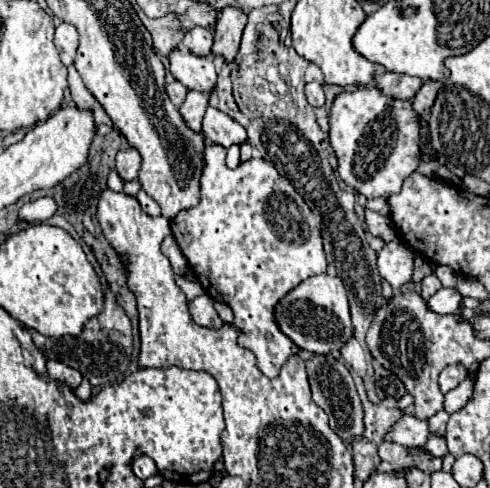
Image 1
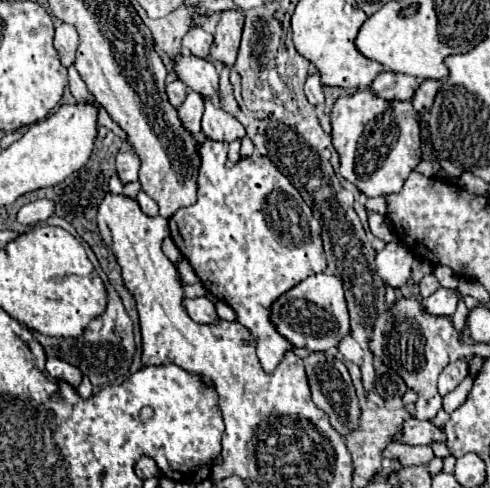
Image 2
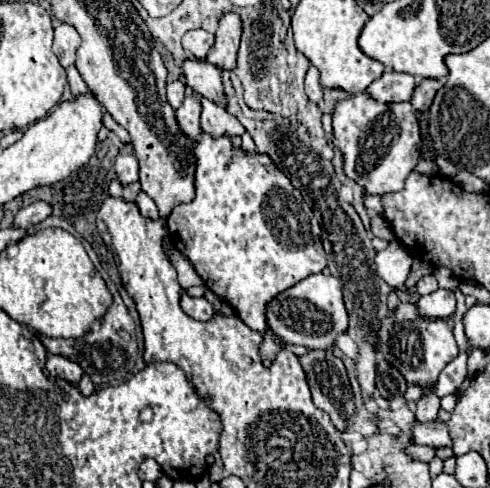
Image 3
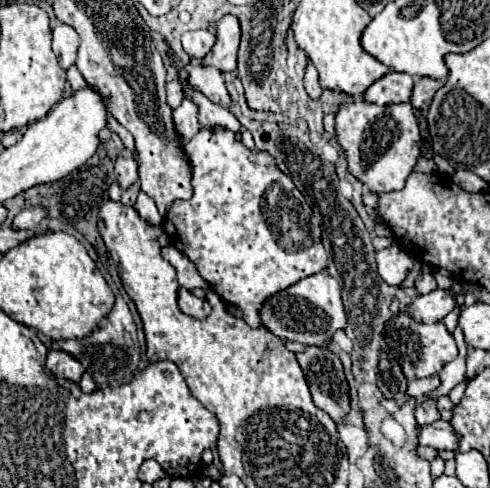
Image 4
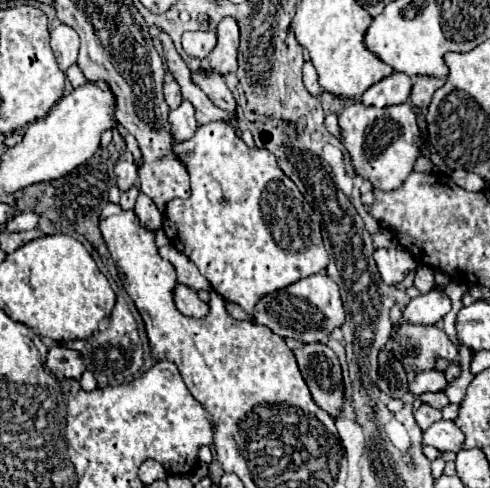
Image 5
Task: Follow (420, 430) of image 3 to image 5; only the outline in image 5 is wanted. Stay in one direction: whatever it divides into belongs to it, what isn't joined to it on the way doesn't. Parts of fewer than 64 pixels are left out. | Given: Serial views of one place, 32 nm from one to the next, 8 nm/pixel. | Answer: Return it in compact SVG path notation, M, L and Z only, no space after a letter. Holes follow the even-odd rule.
M440 420L422 432L422 444L434 446L440 452L444 450L458 452L462 442L464 442L464 434L452 422L446 422L446 420Z

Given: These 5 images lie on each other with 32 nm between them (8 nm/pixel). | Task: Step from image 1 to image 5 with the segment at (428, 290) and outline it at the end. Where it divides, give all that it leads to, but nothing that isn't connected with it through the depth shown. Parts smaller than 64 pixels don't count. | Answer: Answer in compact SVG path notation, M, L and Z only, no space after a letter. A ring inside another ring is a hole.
M420 266L418 272L416 272L416 278L414 278L414 286L420 294L426 294L430 290L436 288L436 282L434 282L434 270L428 268L428 266Z

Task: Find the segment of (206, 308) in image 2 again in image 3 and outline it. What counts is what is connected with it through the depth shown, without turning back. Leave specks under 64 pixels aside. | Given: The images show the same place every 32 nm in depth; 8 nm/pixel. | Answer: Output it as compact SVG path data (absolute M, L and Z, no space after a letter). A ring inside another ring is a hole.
M182 292L180 306L184 308L184 312L190 318L194 318L198 322L208 322L214 318L214 306L206 298L190 298L186 292Z

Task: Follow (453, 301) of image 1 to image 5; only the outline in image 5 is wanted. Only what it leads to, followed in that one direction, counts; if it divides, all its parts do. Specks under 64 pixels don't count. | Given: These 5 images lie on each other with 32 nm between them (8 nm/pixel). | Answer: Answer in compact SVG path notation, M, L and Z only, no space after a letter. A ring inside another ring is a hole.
M432 290L428 294L420 294L412 298L404 310L402 316L408 318L414 324L436 324L440 322L448 312L452 310L450 298L442 290Z

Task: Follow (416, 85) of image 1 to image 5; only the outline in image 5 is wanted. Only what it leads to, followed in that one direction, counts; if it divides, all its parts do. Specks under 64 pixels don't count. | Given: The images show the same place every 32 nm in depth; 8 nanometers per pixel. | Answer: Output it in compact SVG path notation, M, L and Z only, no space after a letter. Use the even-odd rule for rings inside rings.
M392 72L384 80L372 84L364 96L362 102L368 106L392 106L392 104L404 104L408 102L412 92L412 78L400 72Z

